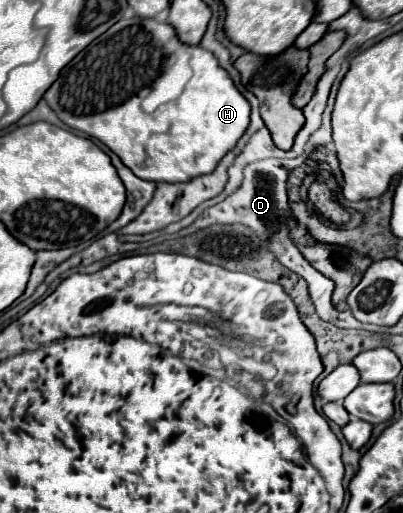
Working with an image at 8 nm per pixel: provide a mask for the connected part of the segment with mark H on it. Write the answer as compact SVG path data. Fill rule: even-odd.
M138 16L130 20L118 20L112 24L112 28L108 28L108 32L104 32L104 36L98 36L98 40L84 48L84 52L76 54L74 60L60 70L60 76L52 82L42 98L66 126L98 138L114 154L118 154L138 178L152 182L186 182L194 176L212 172L222 156L236 146L250 122L250 104L234 88L230 76L218 66L212 52L206 52L200 46L182 44L174 28L166 22ZM176 50L190 54L192 78L176 100L158 106L152 114L146 114L140 104L152 92L152 82L158 78L162 66L172 62L172 52Z

